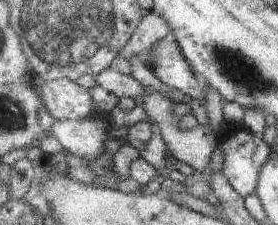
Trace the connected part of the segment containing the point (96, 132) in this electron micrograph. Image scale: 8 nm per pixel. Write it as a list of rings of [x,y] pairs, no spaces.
[[[87,119],[86,121],[56,121],[52,136],[71,153],[86,162],[95,161],[105,153],[105,142],[110,127],[104,121]]]

